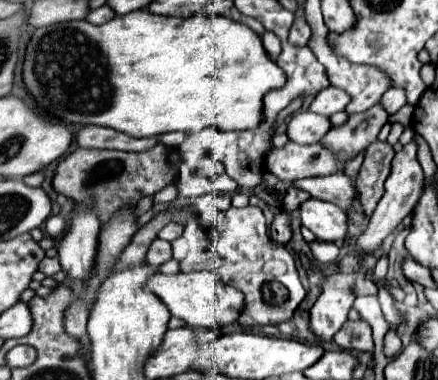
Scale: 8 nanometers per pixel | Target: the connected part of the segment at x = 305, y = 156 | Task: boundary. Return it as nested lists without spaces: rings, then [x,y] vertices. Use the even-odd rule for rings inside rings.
[[[292,141],[282,149],[272,149],[266,159],[266,167],[286,183],[304,177],[326,177],[328,173],[338,171],[336,161],[332,161],[332,153],[328,153],[324,145],[298,145]]]

